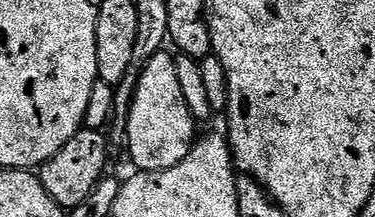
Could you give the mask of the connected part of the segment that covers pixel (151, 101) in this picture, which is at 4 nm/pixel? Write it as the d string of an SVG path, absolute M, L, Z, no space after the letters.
M161 51L146 63L138 79L138 87L132 96L132 106L128 112L126 142L128 153L136 164L137 170L153 173L166 171L191 151L198 140L198 122L193 117L190 107L186 107L186 95L182 95L182 86L178 84L178 67L176 57Z

